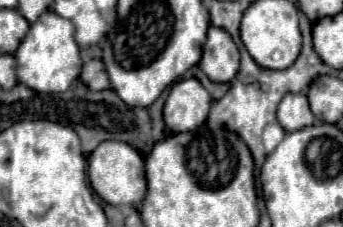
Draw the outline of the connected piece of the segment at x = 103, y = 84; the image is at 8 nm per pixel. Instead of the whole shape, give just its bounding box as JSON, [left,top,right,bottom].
[80,59,110,91]

